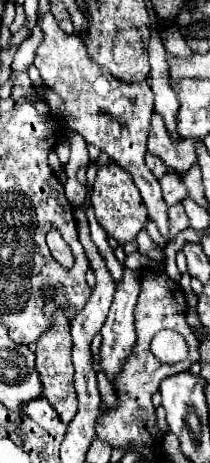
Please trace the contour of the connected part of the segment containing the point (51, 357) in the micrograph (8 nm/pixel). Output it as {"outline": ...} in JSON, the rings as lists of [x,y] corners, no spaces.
{"outline":[[[57,309],[53,313],[53,323],[51,327],[39,337],[37,341],[37,371],[43,383],[43,397],[53,405],[53,409],[59,413],[61,421],[67,425],[77,409],[77,397],[75,397],[75,387],[73,387],[73,361],[71,361],[71,335],[69,335],[69,319],[65,317],[65,311]]]}

